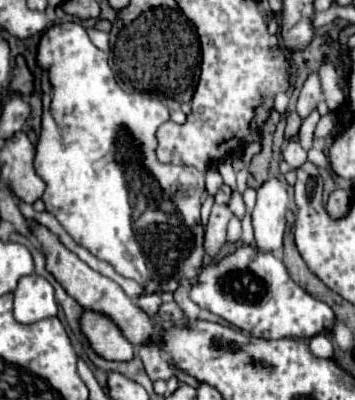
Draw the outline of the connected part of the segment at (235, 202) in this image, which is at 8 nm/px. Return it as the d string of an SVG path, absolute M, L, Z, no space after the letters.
M238 190L232 192L232 198L230 198L228 206L230 206L230 210L232 210L238 218L242 218L244 212L246 212L246 206L244 206L244 200L242 200L242 194L240 194Z

